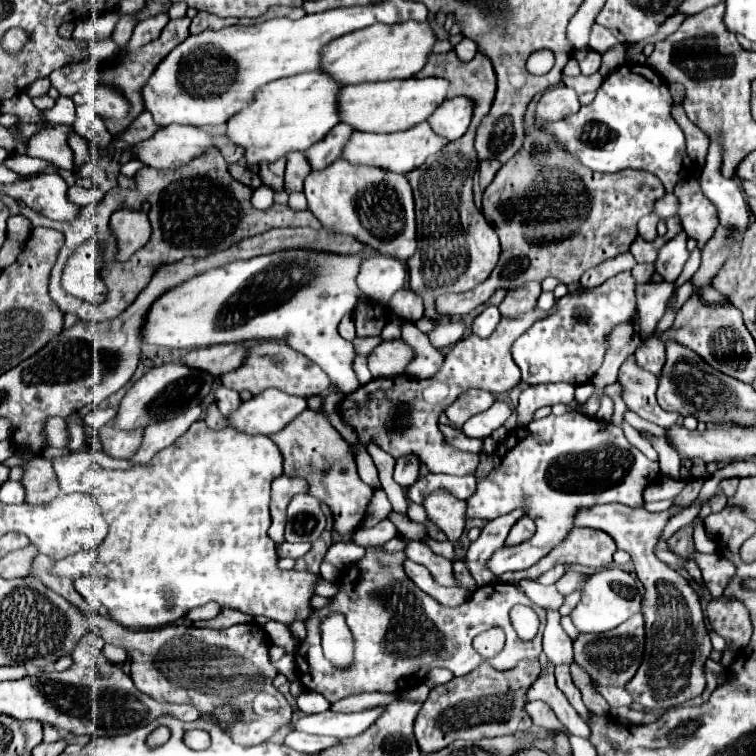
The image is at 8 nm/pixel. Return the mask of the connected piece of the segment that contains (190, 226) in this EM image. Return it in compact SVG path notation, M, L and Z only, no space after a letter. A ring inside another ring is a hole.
M209 147L207 151L203 151L203 155L191 159L191 163L187 163L179 169L173 169L173 171L171 169L157 171L151 167L141 167L133 179L137 181L137 189L123 191L123 189L115 187L109 193L105 193L105 197L99 203L81 207L79 215L67 223L51 221L27 207L25 203L21 203L21 213L32 222L34 227L38 225L51 227L51 229L57 229L65 235L65 243L59 251L57 263L51 269L49 295L61 307L61 311L71 311L81 321L109 321L109 319L117 317L145 289L145 285L151 281L151 273L153 273L155 265L159 265L159 263L175 263L187 255L203 257L209 253L217 253L217 251L229 249L231 245L235 245L237 241L241 241L249 235L253 237L253 235L265 233L275 227L311 227L315 231L321 229L321 223L313 217L311 211L297 213L289 207L277 205L277 203L271 205L267 211L257 211L249 201L253 191L229 175L227 163L217 147ZM119 193L123 193L123 207L129 207L129 209L139 209L145 199L151 203L149 221L153 227L153 235L151 235L149 243L145 247L141 247L125 263L117 261L113 233L109 231L109 217L113 211L117 211L121 207L121 203L117 201ZM93 237L99 237L105 241L105 267L101 271L101 275L109 287L109 293L107 293L107 299L103 305L91 305L87 301L81 301L73 295L67 295L61 287L61 269L65 267L65 261L75 251L75 247L79 247L81 243L85 243L87 239L93 239Z

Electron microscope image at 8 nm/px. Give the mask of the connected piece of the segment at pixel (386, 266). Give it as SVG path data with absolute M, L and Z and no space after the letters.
M371 255L361 263L357 285L373 301L389 305L391 295L405 285L407 271L399 259Z

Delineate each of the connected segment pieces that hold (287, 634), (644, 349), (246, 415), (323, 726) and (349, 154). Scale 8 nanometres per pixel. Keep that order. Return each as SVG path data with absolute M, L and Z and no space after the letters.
M269 619L265 625L263 625L263 629L267 631L267 635L271 637L271 641L273 641L273 645L277 645L277 647L281 647L281 649L285 649L285 653L287 655L293 655L295 653L295 647L297 647L297 639L291 635L291 631L289 631L289 627L287 625L283 625L283 623L279 623L279 621L273 621L273 619Z
M657 333L647 335L641 343L641 347L635 351L635 357L643 369L659 375L663 369L663 363L665 363L665 343L661 341L661 335L657 335Z
M265 389L241 403L239 411L227 417L227 427L235 427L249 435L271 435L281 431L303 409L307 409L303 397L293 397L279 389Z
M369 709L361 713L333 713L323 711L315 715L303 715L299 721L291 723L293 729L311 733L311 735L327 735L327 737L355 737L371 727L371 723L381 715L381 709Z
M427 121L407 129L407 131L397 131L397 133L389 133L389 135L379 135L379 133L359 133L355 131L355 135L351 135L351 139L347 141L347 147L343 149L341 159L347 159L355 165L369 165L369 167L379 167L385 171L393 171L393 173L409 173L415 167L423 165L425 159L429 155L439 153L443 147L447 145L447 139L435 135L429 127Z

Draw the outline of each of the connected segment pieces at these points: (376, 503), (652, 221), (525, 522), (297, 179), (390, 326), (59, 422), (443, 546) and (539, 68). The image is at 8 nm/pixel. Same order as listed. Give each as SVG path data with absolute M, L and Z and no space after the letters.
M377 489L373 499L371 499L371 503L369 503L369 507L367 507L367 517L363 521L363 527L377 525L381 519L387 517L389 511L391 511L391 507L385 505L385 493L381 489Z
M651 213L639 221L639 235L645 241L651 241L657 237L657 221L659 221L659 217L655 213Z
M523 515L523 517L515 523L515 527L511 527L505 545L507 545L507 547L511 547L511 545L519 545L519 543L531 539L531 535L535 535L535 521L533 521L531 517Z
M303 153L287 155L287 171L285 171L285 191L295 193L303 191L303 181L311 173L311 167Z
M395 319L395 321L389 321L383 331L381 331L381 337L385 341L391 341L391 339L399 339L401 337L401 325L403 325L403 319Z
M53 417L53 419L47 419L45 423L45 437L47 437L47 443L51 447L65 447L69 443L69 429L67 429L67 421L61 419L61 417Z
M425 535L423 541L425 541L435 553L439 553L439 555L443 555L443 557L447 557L447 559L453 559L453 545L451 545L449 541L435 541L435 539L431 539L429 535Z
M539 49L535 51L535 55L531 55L527 59L527 71L531 71L533 75L545 75L547 71L551 71L553 67L553 55L547 49Z

